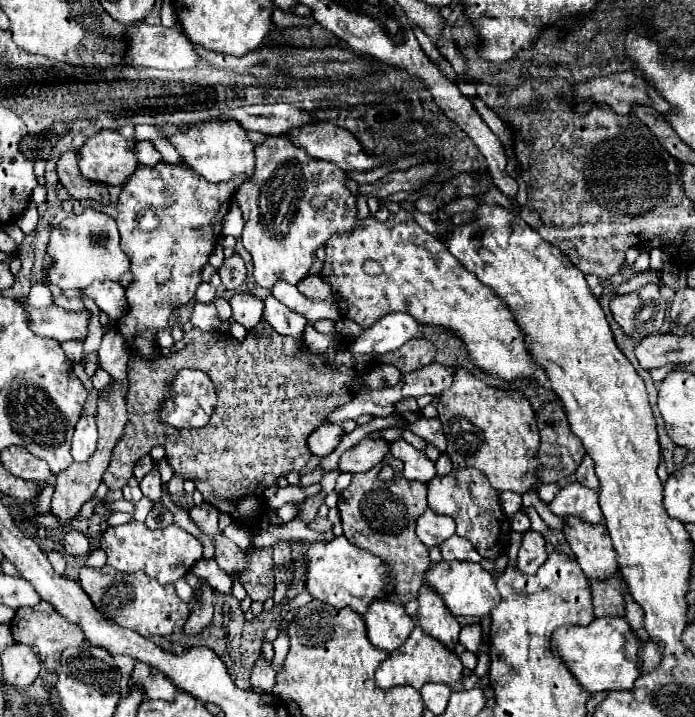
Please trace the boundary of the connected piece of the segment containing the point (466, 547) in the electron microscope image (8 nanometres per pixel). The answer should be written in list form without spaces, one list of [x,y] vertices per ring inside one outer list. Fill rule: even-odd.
[[[456,534],[440,544],[440,552],[444,560],[470,560],[470,562],[482,560],[480,554],[476,554],[476,550],[470,546],[470,542]]]

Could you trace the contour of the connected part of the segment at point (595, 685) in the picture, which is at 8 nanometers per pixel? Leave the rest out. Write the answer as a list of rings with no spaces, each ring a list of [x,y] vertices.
[[[596,618],[592,620],[588,626],[562,626],[552,634],[550,646],[552,646],[552,654],[556,658],[560,658],[566,668],[570,670],[570,674],[576,678],[576,682],[588,690],[590,694],[596,694],[600,690],[632,690],[634,680],[640,676],[638,672],[638,648],[642,646],[642,640],[638,644],[638,636],[630,630],[628,622],[624,618]]]

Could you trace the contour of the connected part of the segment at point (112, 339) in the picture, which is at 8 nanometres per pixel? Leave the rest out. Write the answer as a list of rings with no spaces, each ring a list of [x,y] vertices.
[[[116,328],[106,330],[102,344],[98,348],[98,358],[100,358],[100,368],[104,368],[114,382],[122,386],[122,392],[126,394],[128,390],[128,376],[126,376],[126,364],[130,358],[128,348],[124,346],[124,340],[116,334]]]

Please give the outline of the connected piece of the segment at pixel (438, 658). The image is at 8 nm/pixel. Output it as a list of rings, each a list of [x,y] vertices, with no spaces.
[[[416,624],[416,628],[412,630],[412,634],[408,636],[408,640],[394,652],[388,654],[388,658],[380,664],[380,668],[376,670],[376,686],[378,688],[394,688],[394,686],[412,686],[416,690],[420,690],[422,684],[426,682],[438,682],[438,684],[450,684],[452,690],[462,690],[460,686],[460,676],[462,676],[462,664],[460,658],[448,650],[444,650],[444,646],[440,646],[440,642],[428,638],[428,634],[424,634],[420,630],[420,626]]]

